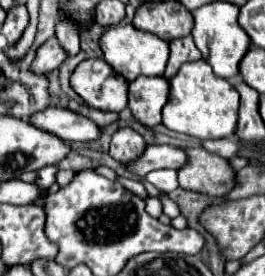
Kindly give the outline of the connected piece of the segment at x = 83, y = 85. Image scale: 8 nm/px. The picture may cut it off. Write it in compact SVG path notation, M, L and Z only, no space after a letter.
M104 59L82 61L74 69L70 85L92 109L122 111L128 105L128 81L118 77Z

